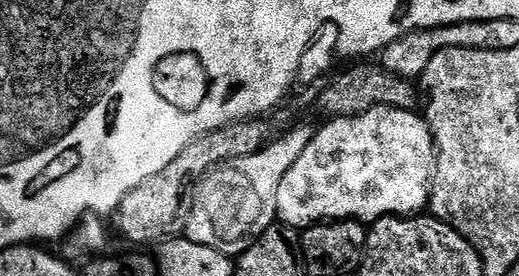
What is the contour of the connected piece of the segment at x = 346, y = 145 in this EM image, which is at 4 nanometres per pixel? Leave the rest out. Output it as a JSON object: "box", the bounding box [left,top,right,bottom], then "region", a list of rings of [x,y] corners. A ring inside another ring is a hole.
{"box":[277,107,437,229],"region":[[[372,107],[367,113],[329,119],[326,124],[322,131],[314,134],[307,149],[303,149],[299,161],[287,169],[279,185],[277,218],[286,227],[304,229],[334,219],[372,221],[388,215],[412,217],[428,208],[437,166],[437,148],[433,131],[417,111]]]}

